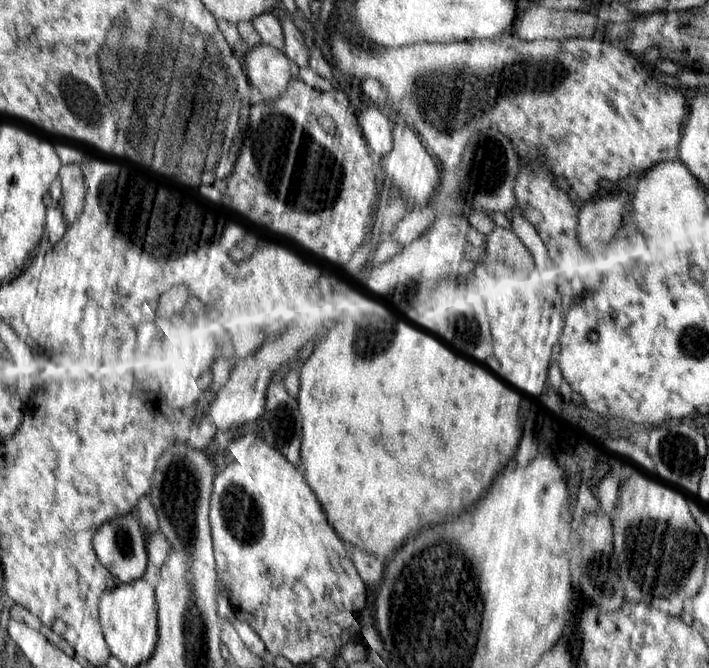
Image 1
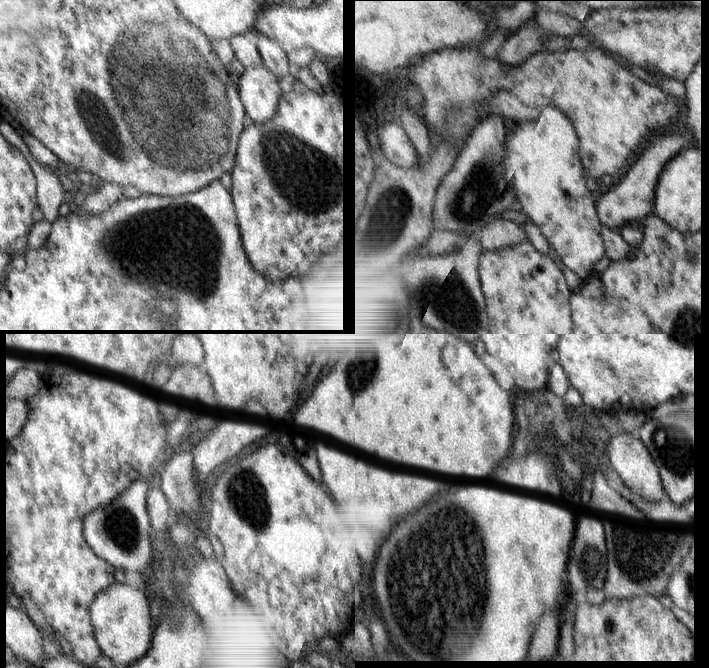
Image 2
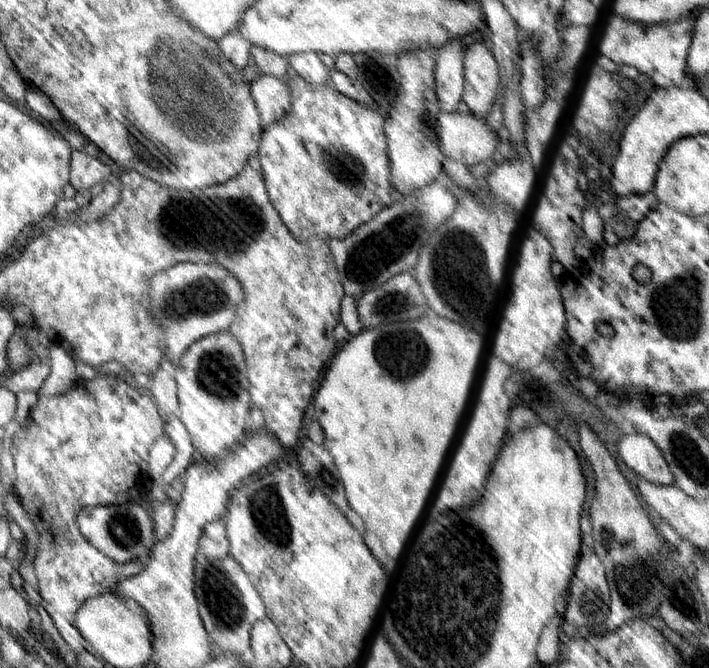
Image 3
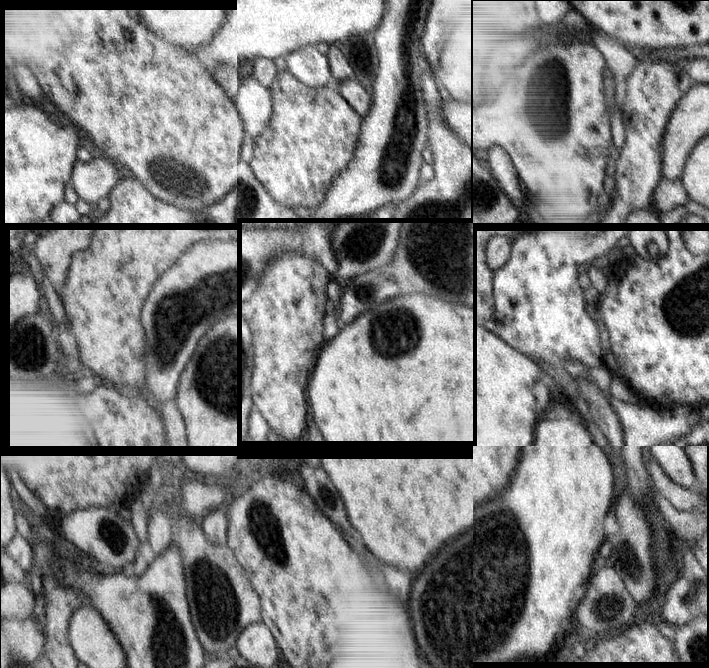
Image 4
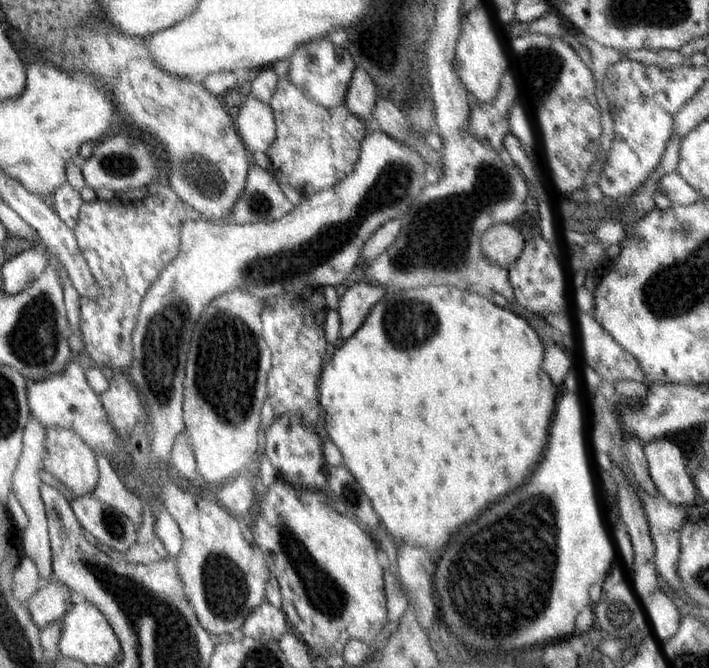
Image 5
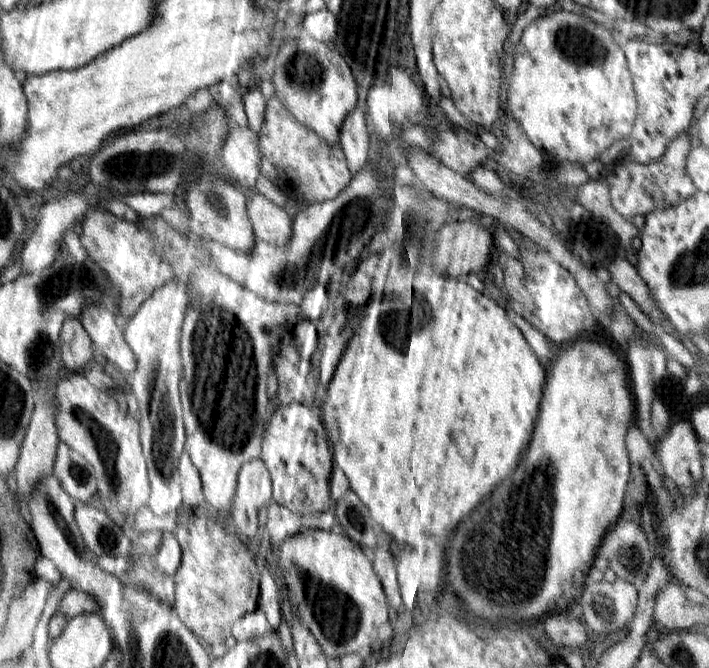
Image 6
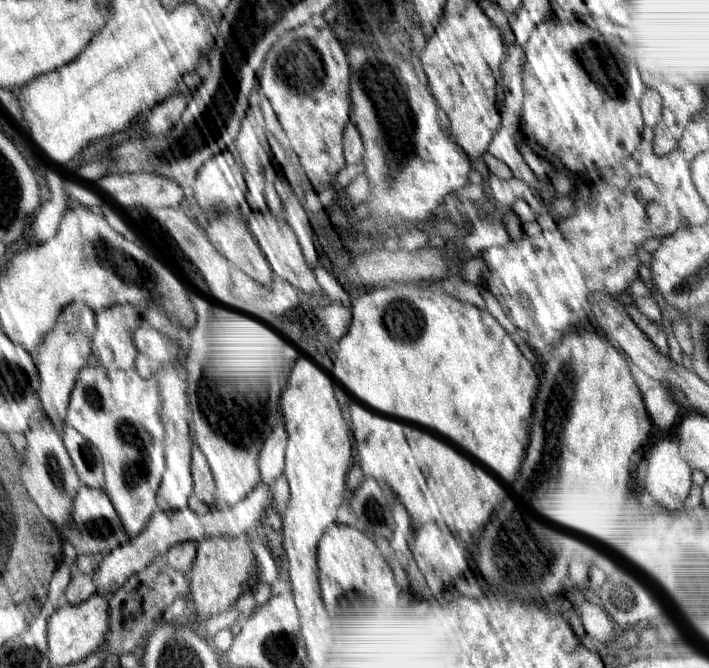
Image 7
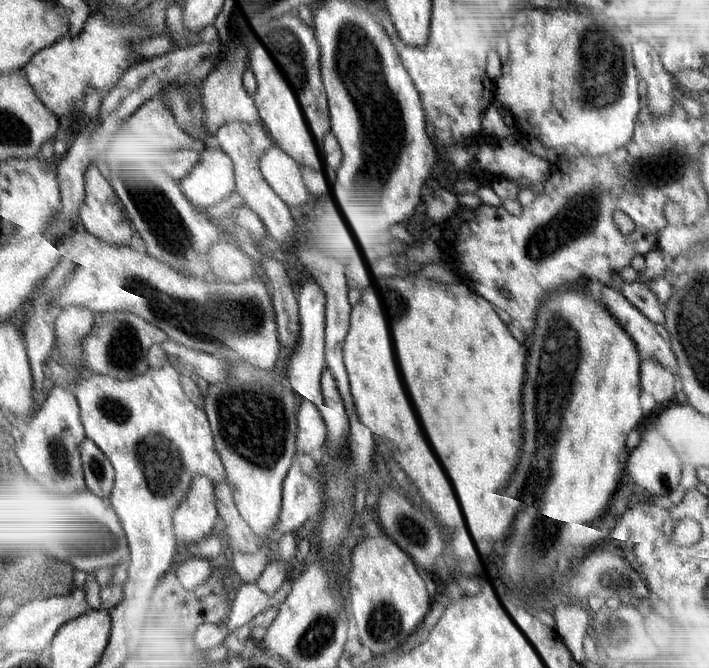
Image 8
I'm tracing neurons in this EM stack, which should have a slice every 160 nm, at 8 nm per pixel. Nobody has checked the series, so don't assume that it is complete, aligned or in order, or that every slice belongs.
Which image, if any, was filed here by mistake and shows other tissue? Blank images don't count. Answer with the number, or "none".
none

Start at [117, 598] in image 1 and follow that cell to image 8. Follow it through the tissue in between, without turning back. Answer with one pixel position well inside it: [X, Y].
[79, 646]

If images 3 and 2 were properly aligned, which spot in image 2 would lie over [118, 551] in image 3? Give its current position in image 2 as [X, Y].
[116, 547]

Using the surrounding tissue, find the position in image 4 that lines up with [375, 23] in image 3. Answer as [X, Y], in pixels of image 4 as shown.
[363, 14]

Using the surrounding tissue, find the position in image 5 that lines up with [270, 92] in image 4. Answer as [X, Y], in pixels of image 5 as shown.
[279, 95]

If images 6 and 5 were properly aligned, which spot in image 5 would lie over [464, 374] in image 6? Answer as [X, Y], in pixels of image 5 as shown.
[477, 381]

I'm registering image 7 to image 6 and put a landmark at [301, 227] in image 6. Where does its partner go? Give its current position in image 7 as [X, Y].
[293, 227]

